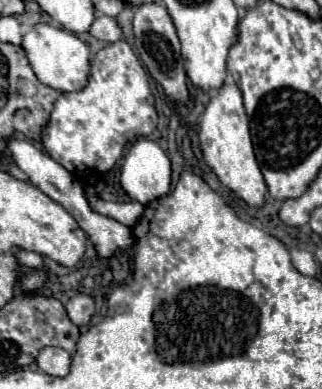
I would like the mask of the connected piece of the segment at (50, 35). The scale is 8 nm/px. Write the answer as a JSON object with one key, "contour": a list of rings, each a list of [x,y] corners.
{"contour":[[[37,23],[29,33],[23,35],[21,47],[27,53],[29,65],[33,67],[41,83],[57,91],[77,91],[87,83],[89,77],[89,47],[81,43],[73,33],[51,27],[47,23]]]}

